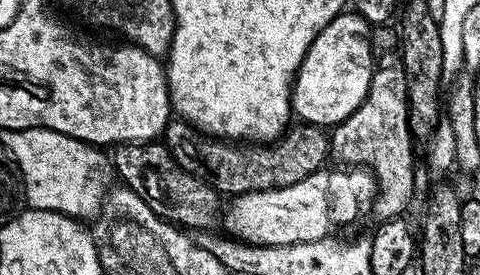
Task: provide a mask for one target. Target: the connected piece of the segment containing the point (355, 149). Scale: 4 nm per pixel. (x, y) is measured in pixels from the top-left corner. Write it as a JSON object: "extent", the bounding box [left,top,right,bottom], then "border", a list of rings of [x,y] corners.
{"extent":[331,64,415,220],"border":[[[399,64],[391,67],[377,66],[371,76],[371,84],[369,85],[369,91],[367,96],[363,100],[363,104],[359,104],[359,108],[355,108],[355,112],[351,112],[351,116],[347,116],[341,122],[338,122],[336,126],[331,130],[331,154],[334,159],[338,158],[338,163],[344,164],[346,167],[351,166],[363,166],[366,170],[373,173],[373,177],[377,179],[378,196],[375,203],[376,213],[381,213],[382,219],[388,220],[390,218],[402,217],[406,212],[405,209],[409,206],[409,201],[413,198],[413,145],[415,145],[415,139],[411,131],[409,130],[409,93],[407,92],[407,76],[405,75],[405,69]]]}

